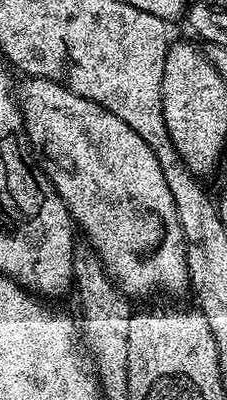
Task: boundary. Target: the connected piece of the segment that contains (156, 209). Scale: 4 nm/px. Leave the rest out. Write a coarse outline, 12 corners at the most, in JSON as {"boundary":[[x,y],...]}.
{"boundary":[[58,80],[17,88],[31,150],[128,298],[186,293],[157,154]]}

